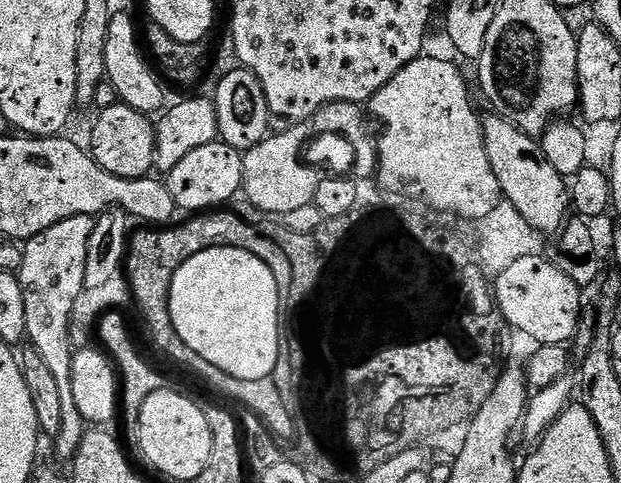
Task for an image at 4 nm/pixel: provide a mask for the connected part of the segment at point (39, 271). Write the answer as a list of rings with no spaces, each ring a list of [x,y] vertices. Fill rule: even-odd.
[[[93,216],[64,218],[64,222],[56,222],[56,226],[48,226],[48,230],[25,241],[22,264],[16,273],[20,290],[24,290],[24,315],[28,322],[26,340],[29,347],[35,348],[40,358],[44,358],[44,363],[48,370],[52,370],[60,386],[60,430],[53,437],[52,444],[60,455],[67,458],[77,456],[88,431],[87,422],[80,414],[76,397],[72,394],[76,343],[70,328],[74,324],[74,312],[87,291],[88,242],[92,238],[94,221]]]

